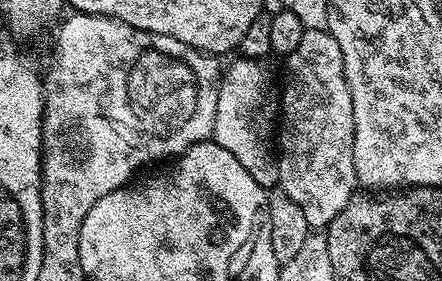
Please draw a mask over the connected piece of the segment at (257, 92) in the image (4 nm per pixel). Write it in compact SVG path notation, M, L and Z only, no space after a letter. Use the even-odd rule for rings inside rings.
M237 58L230 68L224 69L212 139L223 146L223 150L231 150L231 154L239 158L239 166L243 166L261 188L273 190L279 184L275 155L275 121L279 116L279 100L261 64L264 63L257 58Z

